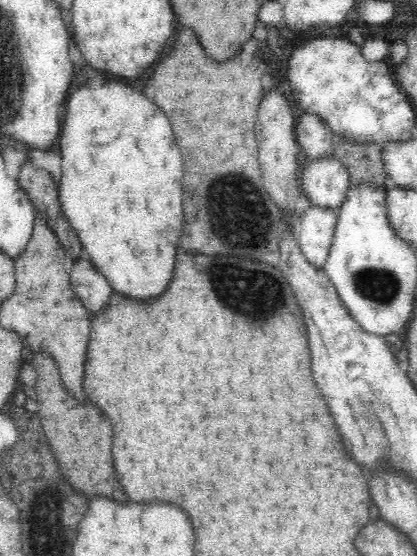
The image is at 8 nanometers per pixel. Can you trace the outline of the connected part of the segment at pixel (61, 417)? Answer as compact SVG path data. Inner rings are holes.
M39 349L33 351L28 362L36 369L34 389L37 393L37 414L42 424L42 431L64 478L77 492L85 491L87 499L91 499L93 495L109 495L109 499L127 503L125 491L119 485L113 471L113 457L111 457L113 429L110 420L91 402L78 401L74 396L69 395L64 384L61 383L60 371L57 370L56 363L48 352L41 352Z

